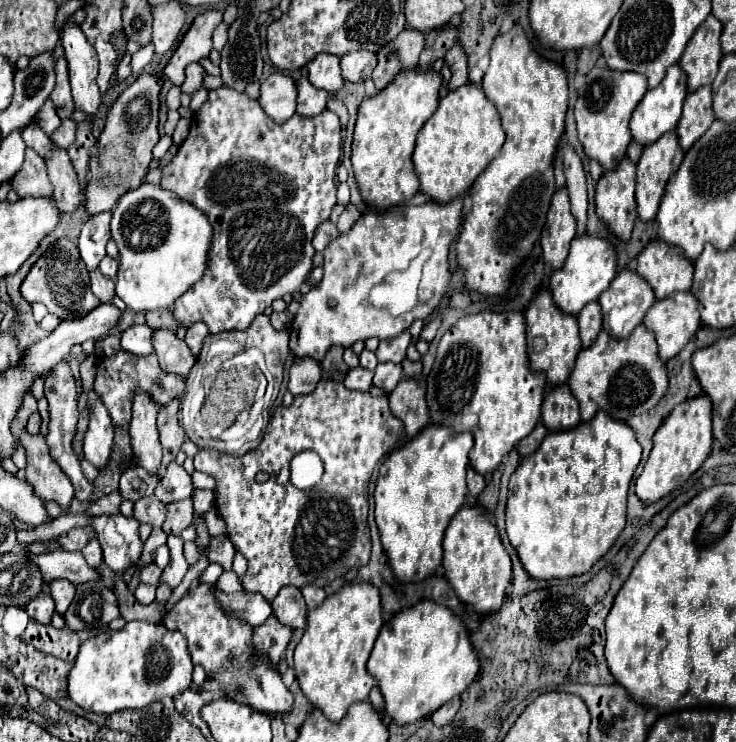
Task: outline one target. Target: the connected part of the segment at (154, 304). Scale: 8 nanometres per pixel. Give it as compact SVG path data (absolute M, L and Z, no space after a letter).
M143 182L135 190L127 190L119 198L111 218L111 234L119 246L119 258L121 258L117 276L117 296L135 312L171 308L173 302L203 276L207 268L211 232L213 230L209 228L209 220L205 220L205 214L197 210L193 204L179 200L177 194L173 192L147 182Z

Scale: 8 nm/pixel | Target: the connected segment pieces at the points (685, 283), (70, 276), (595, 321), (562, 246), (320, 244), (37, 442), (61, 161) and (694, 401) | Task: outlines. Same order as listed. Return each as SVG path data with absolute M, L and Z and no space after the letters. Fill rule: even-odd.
M657 240L647 244L637 256L637 274L647 280L657 300L663 300L673 292L691 290L693 264L685 260L677 246Z
M59 238L43 252L43 256L33 264L27 278L23 280L21 294L27 302L43 302L51 314L57 314L63 320L81 318L99 304L97 296L91 292L89 270L81 260L79 248L69 238Z
M589 302L579 314L577 314L577 324L579 324L579 336L581 336L581 344L583 348L589 348L593 344L593 340L597 338L599 330L601 330L601 308L597 302Z
M565 188L557 190L551 200L551 208L547 214L547 224L541 232L541 248L543 260L553 270L565 264L569 254L569 244L575 238L575 218L569 206L569 194Z
M325 222L325 224L321 224L319 228L317 228L317 232L315 232L315 238L313 238L313 248L317 250L317 252L323 252L325 250L325 246L331 242L331 240L335 240L339 236L339 232L337 232L337 226L333 224L333 222Z
M27 394L21 406L21 412L17 414L17 424L13 424L13 432L17 432L17 440L21 440L21 446L27 450L27 482L35 488L37 496L41 496L41 500L55 500L65 512L71 506L73 500L73 484L67 478L67 474L59 468L59 464L49 456L49 446L45 442L43 436L31 436L25 430L27 424L27 416L37 412L37 400L33 398L33 394Z
M53 148L53 156L45 160L47 162L47 172L49 178L55 186L55 202L61 212L75 212L83 206L83 192L77 180L77 172L71 164L71 158L67 150L63 148Z
M707 396L689 398L681 402L677 408L673 408L673 412L655 432L653 450L649 454L649 460L641 476L635 482L635 492L641 502L653 504L661 500L663 496L681 488L689 480L689 476L701 468L701 464L711 452L711 442L713 442L711 416L713 416L713 404Z

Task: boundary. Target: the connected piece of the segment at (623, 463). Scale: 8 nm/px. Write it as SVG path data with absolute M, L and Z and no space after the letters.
M597 412L591 422L581 422L573 430L551 432L539 450L521 460L509 482L507 498L507 536L531 578L551 580L581 576L613 546L625 526L627 488L641 460L641 446L635 432L619 420Z

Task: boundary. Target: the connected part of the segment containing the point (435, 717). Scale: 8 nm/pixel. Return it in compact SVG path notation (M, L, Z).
M453 698L453 700L449 700L447 704L443 704L439 710L435 710L435 712L431 714L431 720L433 720L437 726L449 724L449 720L453 720L453 716L457 714L459 706L461 706L461 700L459 700L459 698Z

